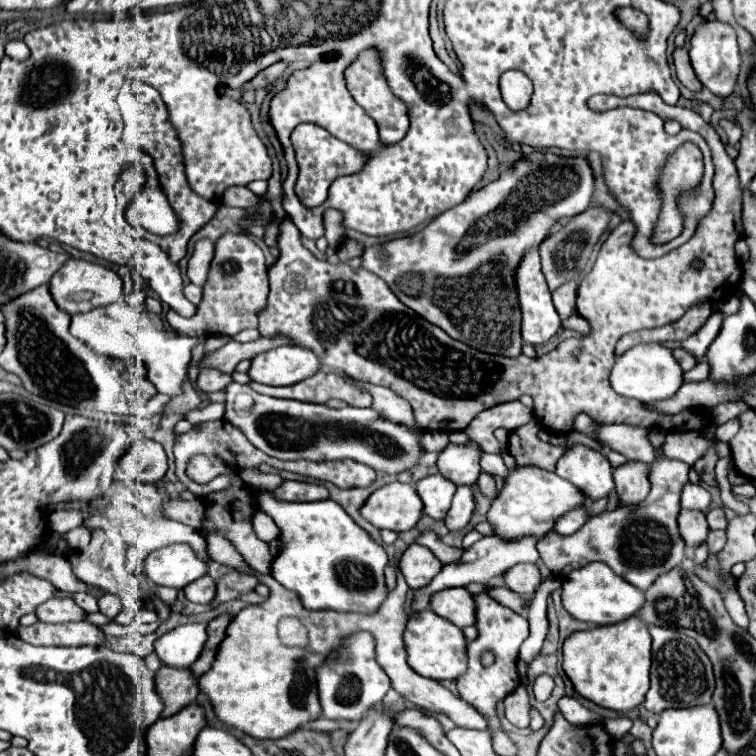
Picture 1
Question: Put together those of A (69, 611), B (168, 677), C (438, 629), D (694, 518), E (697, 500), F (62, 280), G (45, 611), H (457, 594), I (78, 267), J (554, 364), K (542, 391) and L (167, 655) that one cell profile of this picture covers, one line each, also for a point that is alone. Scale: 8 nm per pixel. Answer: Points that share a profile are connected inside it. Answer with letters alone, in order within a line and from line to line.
A G
B
C
D
E
F I
H
J K
L

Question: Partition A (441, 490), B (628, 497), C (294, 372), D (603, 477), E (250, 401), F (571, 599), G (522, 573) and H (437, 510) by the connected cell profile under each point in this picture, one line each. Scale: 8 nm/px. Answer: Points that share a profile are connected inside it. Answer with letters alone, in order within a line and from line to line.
A H
B
C
D
E
F
G

